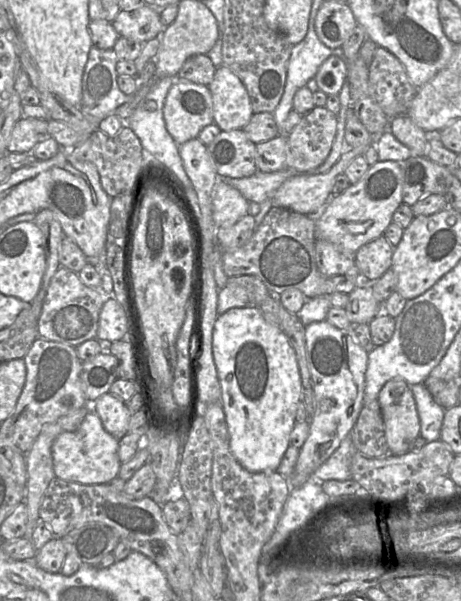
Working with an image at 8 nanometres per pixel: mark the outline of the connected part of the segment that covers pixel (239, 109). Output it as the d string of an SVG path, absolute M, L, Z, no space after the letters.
M217 67L208 85L213 103L213 122L222 131L243 129L250 121L253 110L246 87L228 67Z

